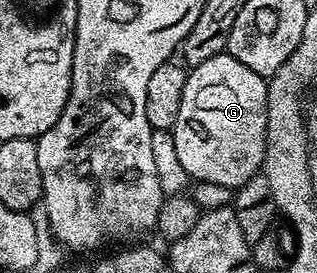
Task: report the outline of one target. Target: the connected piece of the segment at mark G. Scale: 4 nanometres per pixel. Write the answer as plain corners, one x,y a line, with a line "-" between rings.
229,53
217,55
198,67
189,68
184,97
180,97
180,113
174,122
172,134
180,165
184,165
191,180
237,189
263,170
266,157
267,86
263,76
252,73
248,65
240,65
240,61
236,61
236,57

